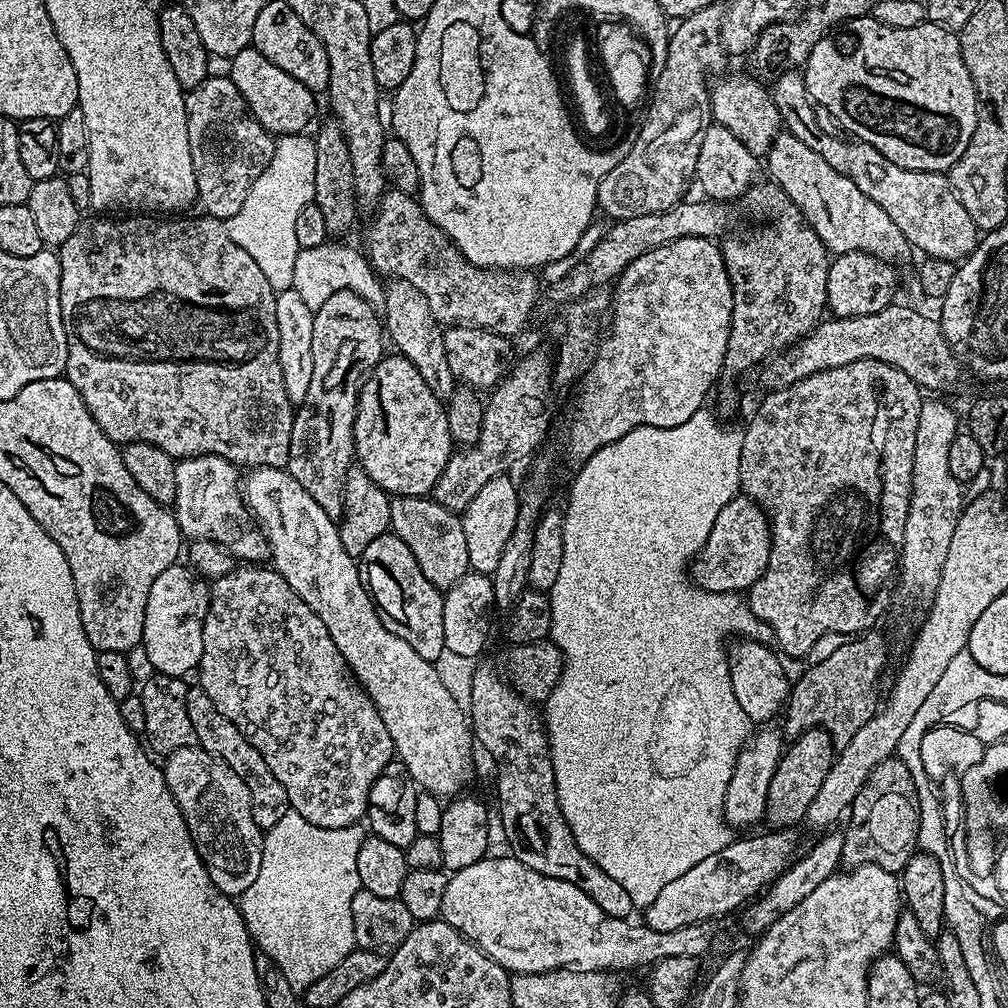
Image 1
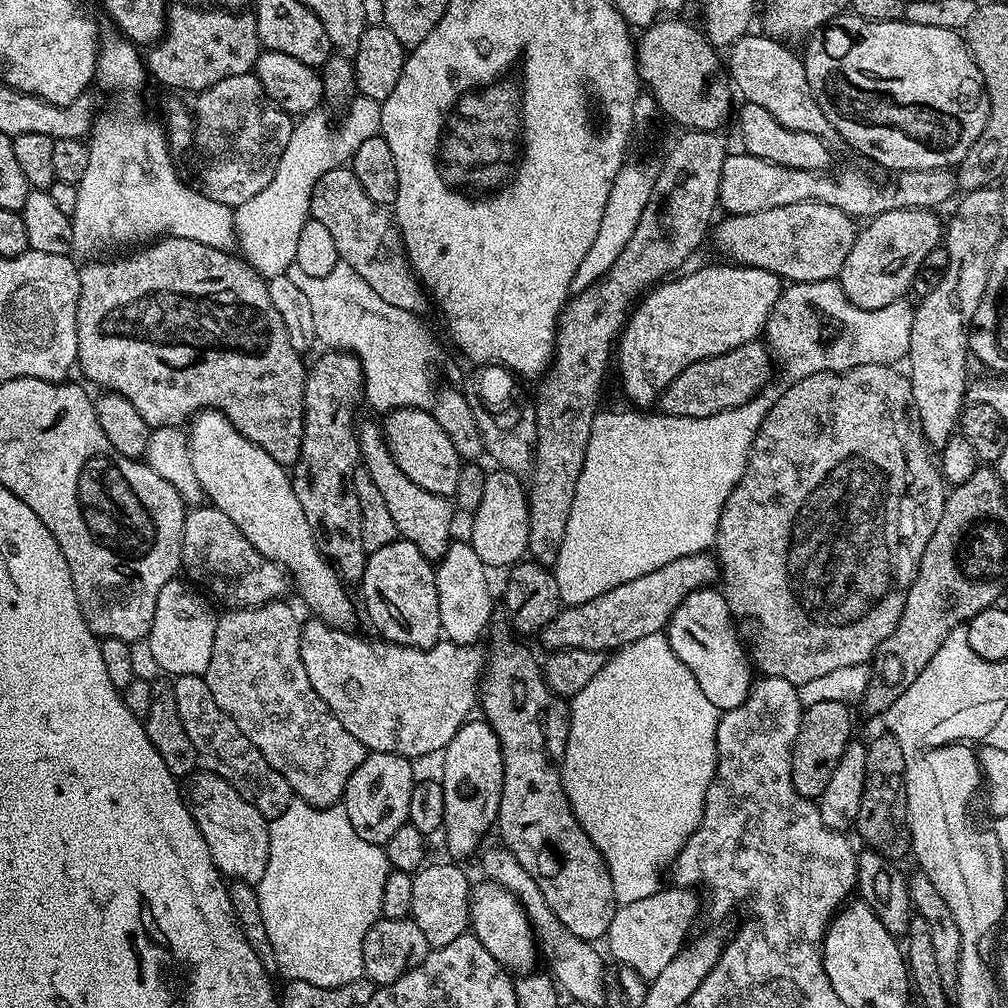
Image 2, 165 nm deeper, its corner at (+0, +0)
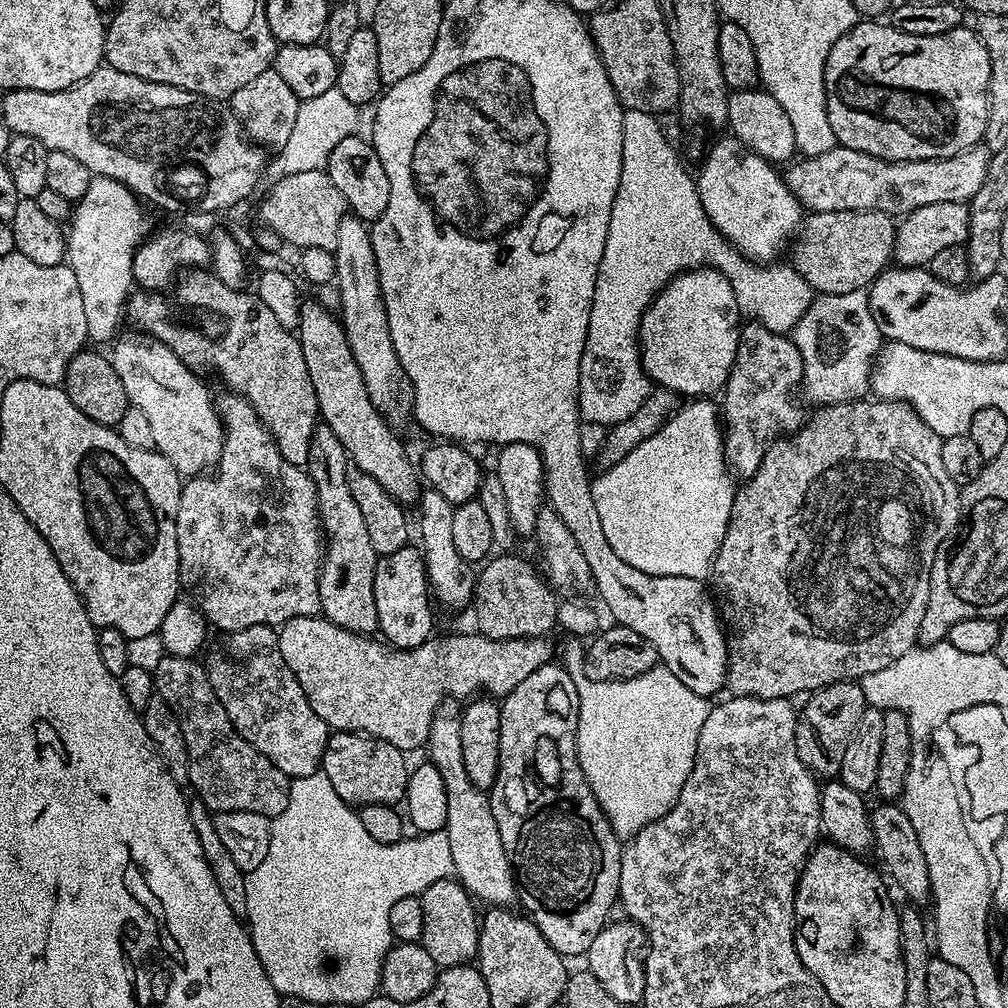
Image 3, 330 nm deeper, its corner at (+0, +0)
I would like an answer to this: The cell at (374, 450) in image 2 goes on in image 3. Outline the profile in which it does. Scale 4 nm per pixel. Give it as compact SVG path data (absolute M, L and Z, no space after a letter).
M301 303L298 339L302 346L302 358L306 358L306 370L310 373L310 382L314 382L314 394L320 407L319 419L330 430L334 430L334 438L342 442L348 459L355 468L366 470L366 474L370 474L370 478L374 478L378 486L382 486L382 490L386 490L386 494L390 494L390 498L397 500L400 505L415 505L422 491L422 480L418 475L417 465L408 457L403 442L392 433L390 428L392 426L384 413L377 410L374 402L370 402L362 370L358 370L358 362L354 362L354 350L350 350L350 342L346 338L341 321L335 315L332 317L320 304Z

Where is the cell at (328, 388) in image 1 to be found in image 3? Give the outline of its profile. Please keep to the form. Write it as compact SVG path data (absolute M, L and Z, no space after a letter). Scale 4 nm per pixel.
M323 422L317 423L312 435L306 471L316 487L320 527L326 537L318 578L320 611L324 619L334 622L340 628L372 634L380 626L378 606L374 606L374 574L378 557L374 545L370 543L366 522L362 522L362 514L354 502L354 494L350 494L350 486L346 482L348 467L348 454L342 442L334 438L334 430L330 430Z

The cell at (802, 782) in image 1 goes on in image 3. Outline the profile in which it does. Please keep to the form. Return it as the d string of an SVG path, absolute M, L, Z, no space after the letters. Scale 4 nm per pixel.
M840 680L837 684L819 688L817 692L812 693L810 702L807 702L805 708L796 717L796 749L798 750L798 758L808 767L809 772L820 778L839 777L842 758L846 754L846 746L850 746L850 738L862 718L865 707L864 695L859 683L851 680Z

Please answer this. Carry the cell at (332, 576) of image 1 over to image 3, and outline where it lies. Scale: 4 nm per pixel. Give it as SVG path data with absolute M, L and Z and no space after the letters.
M139 330L131 331L128 333L125 331L115 337L111 345L113 348L112 352L110 351L110 359L114 370L118 370L118 378L122 378L122 386L126 389L129 405L142 410L142 414L146 414L146 419L150 421L155 451L161 452L170 462L170 466L174 466L174 470L184 478L199 476L215 469L220 462L224 445L224 422L216 411L214 396L208 393L207 386L196 377L199 375L177 358L174 350L170 350L160 340Z

